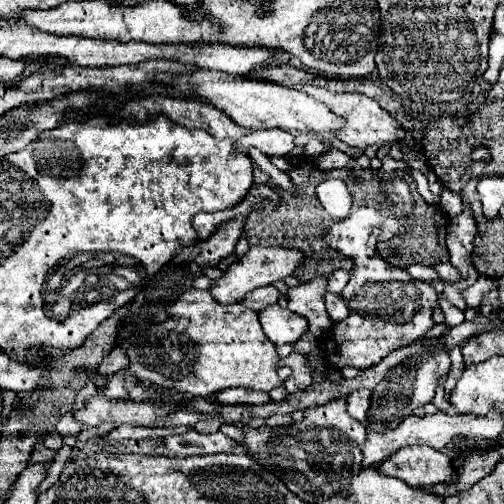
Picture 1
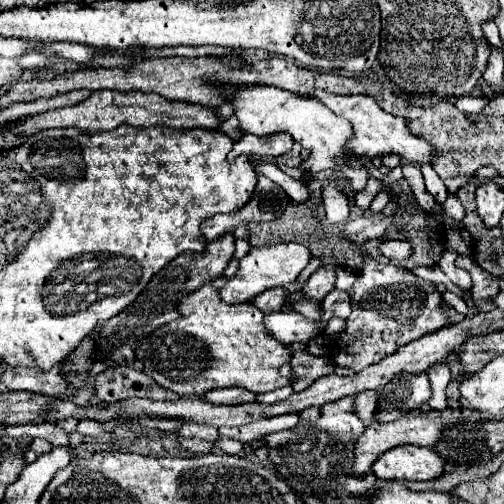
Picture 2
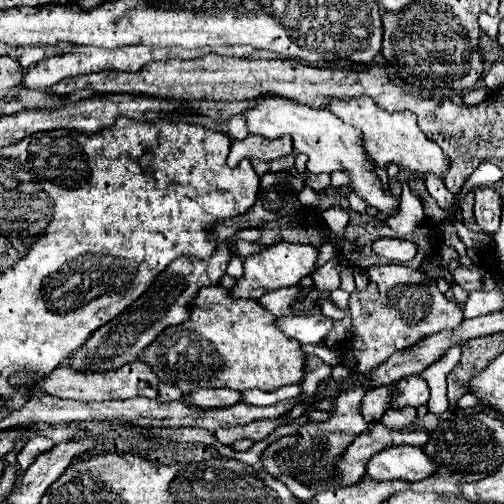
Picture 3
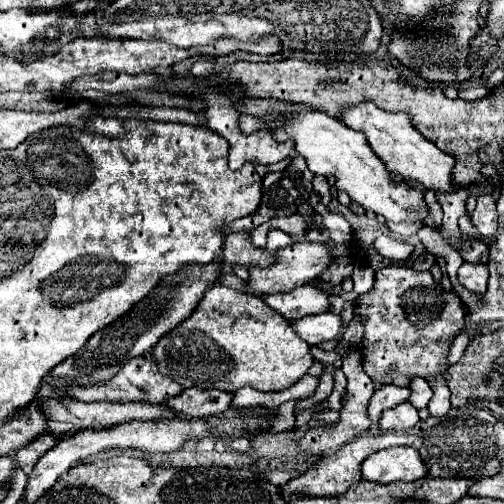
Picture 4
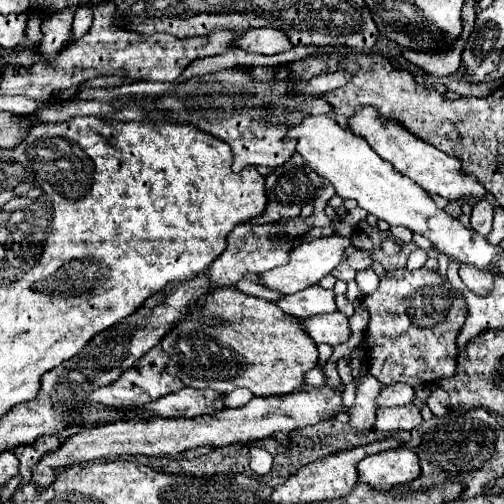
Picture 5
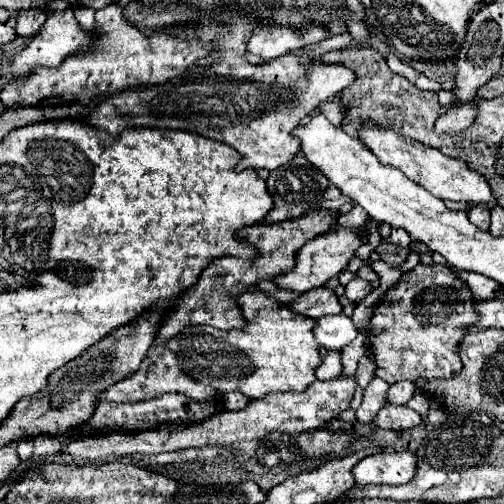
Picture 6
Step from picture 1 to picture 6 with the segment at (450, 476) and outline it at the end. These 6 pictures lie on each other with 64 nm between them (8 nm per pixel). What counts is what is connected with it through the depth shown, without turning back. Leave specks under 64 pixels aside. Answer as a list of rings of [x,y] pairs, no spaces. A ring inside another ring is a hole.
[[[382,452],[360,460],[352,470],[356,484],[406,484],[416,474],[416,456],[412,452]]]

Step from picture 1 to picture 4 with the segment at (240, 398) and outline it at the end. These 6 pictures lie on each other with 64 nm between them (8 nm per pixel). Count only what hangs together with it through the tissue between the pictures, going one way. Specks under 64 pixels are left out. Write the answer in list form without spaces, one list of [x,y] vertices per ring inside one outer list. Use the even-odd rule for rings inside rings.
[[[184,390],[180,396],[166,402],[170,410],[184,418],[200,418],[218,412],[226,412],[232,402],[234,392],[216,392],[216,390]]]

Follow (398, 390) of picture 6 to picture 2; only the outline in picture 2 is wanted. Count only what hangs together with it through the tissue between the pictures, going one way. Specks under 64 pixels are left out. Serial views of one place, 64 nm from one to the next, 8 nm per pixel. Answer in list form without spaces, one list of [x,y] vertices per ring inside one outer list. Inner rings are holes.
[[[364,390],[356,394],[354,398],[354,412],[362,422],[370,422],[376,412],[376,402],[378,402],[378,392],[374,390]]]

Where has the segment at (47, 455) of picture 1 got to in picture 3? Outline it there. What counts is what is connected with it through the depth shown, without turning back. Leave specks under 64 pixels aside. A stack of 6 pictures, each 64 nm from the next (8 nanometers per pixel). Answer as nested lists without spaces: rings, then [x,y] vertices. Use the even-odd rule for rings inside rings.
[[[32,436],[32,438],[26,442],[26,446],[22,448],[22,452],[20,452],[20,464],[22,464],[22,466],[30,466],[30,464],[36,460],[38,454],[50,450],[52,446],[54,446],[52,440],[44,438],[44,436]]]

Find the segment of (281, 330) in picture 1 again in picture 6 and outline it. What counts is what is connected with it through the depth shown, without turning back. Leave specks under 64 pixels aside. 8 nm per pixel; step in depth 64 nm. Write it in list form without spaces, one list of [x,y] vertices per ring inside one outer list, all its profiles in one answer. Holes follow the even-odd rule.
[[[346,314],[318,318],[312,332],[316,336],[316,342],[330,350],[342,350],[346,344],[350,344],[358,336],[352,320]]]

